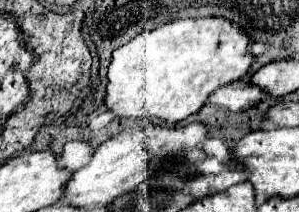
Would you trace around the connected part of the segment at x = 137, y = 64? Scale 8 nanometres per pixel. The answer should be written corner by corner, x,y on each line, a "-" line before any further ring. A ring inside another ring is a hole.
221,17
171,21
153,31
143,31
113,53
105,107
117,117
179,123
197,113
215,89
247,73
253,63
249,47
249,37

